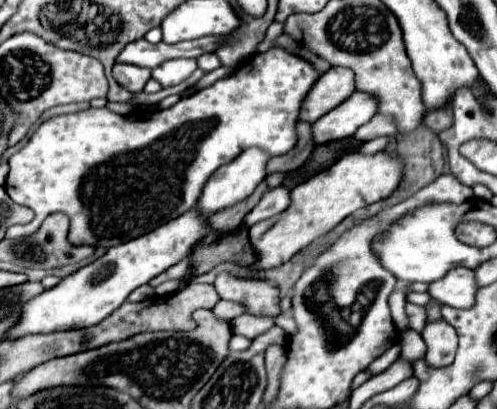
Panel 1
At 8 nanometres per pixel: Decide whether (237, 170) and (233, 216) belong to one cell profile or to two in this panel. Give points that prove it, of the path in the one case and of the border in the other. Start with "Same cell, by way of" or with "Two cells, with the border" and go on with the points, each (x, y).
Two cells, with the border (208, 215), (242, 202), (264, 181)

